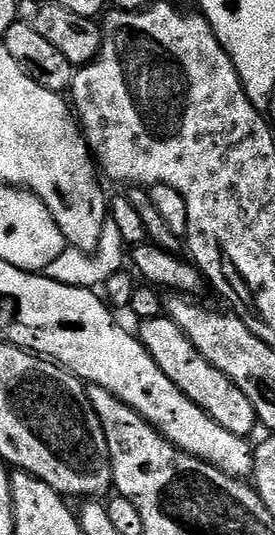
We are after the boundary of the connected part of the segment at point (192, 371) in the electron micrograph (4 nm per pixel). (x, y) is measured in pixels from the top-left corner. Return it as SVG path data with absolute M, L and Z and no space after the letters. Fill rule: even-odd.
M167 316L145 318L139 323L138 337L154 364L162 370L168 379L180 389L208 418L212 418L219 426L226 428L239 438L248 438L252 429L257 429L254 404L250 404L245 396L238 392L232 381L212 364L206 364L202 356L190 344L180 328Z

